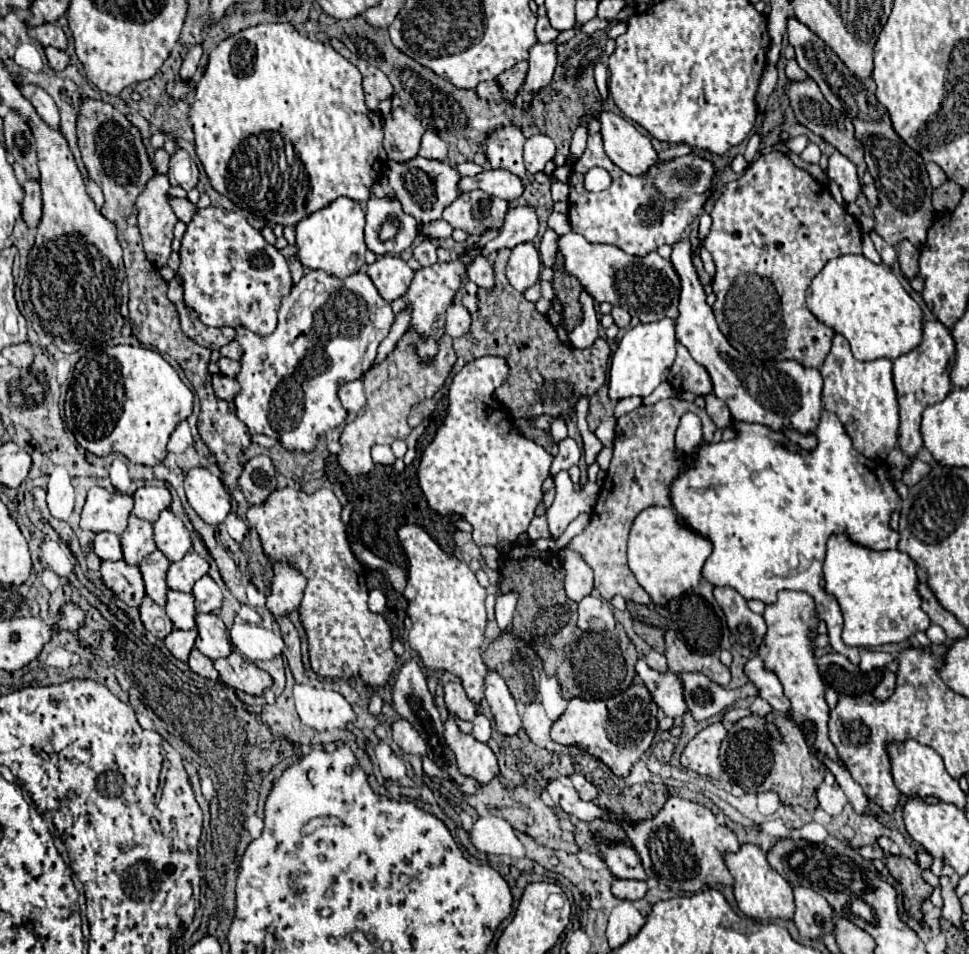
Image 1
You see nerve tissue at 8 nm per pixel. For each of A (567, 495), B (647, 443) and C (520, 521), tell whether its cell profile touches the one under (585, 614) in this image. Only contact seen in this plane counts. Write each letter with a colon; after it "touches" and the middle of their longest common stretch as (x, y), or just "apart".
A: apart
B: touches (601, 596)
C: apart

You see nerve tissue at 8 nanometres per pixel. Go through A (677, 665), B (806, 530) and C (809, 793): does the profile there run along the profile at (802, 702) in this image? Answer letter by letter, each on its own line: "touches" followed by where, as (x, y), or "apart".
A: apart
B: touches (801, 591)
C: touches (794, 721)

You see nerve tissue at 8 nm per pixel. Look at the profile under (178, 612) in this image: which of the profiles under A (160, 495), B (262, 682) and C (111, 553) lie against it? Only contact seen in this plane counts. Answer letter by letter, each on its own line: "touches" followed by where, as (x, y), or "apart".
A: apart
B: apart
C: apart

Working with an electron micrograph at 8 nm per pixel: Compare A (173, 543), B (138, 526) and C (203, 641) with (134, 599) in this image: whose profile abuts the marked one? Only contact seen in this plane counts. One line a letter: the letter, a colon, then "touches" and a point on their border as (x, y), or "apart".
A: apart
B: touches (129, 563)
C: apart

